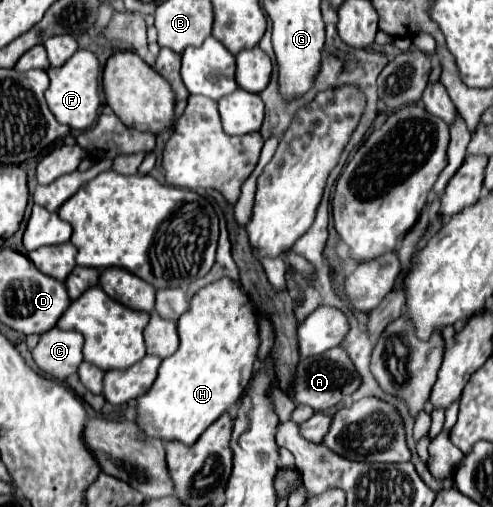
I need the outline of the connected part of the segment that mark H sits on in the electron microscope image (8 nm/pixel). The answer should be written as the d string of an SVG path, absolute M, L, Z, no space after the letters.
M218 279L202 287L192 299L188 311L178 319L180 349L162 361L158 369L158 379L152 389L138 399L138 419L136 423L148 437L158 437L164 441L180 441L194 445L196 439L226 411L228 405L236 403L252 379L254 363L258 355L258 317L254 303L244 293L240 281Z

